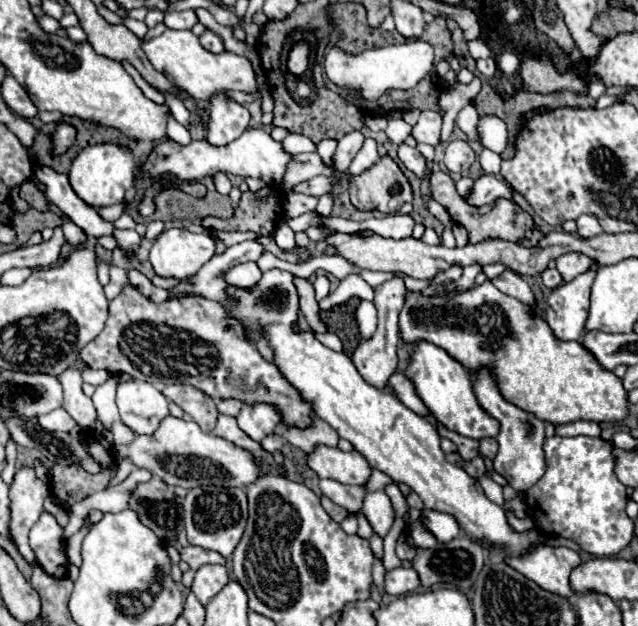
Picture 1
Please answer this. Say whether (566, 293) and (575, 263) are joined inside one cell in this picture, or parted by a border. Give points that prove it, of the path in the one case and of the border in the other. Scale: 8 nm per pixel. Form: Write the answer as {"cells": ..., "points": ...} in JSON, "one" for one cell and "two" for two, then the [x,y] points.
{"cells":"two","points":[[564,283],[571,282],[577,276],[588,272],[594,263]]}

